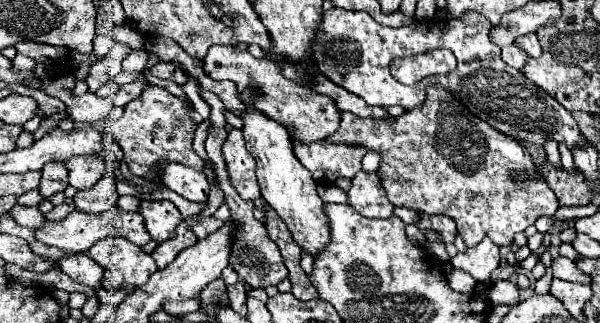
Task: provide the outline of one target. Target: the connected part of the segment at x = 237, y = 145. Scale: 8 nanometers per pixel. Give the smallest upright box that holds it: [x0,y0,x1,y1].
[223,130,261,200]

